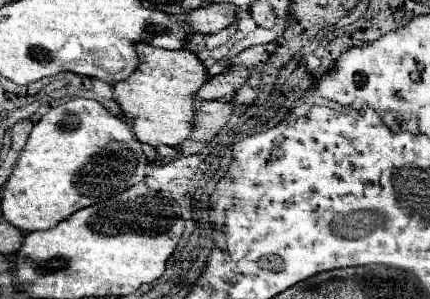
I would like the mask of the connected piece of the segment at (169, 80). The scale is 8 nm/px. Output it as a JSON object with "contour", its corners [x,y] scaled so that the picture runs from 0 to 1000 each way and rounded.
{"contour":[[[321,147],[316,161],[326,214],[302,268],[260,274],[265,328],[279,348],[288,388],[302,401],[316,462],[349,488],[414,488],[442,455],[451,401],[447,314],[484,268],[470,207],[433,161],[414,174],[386,174],[353,147]]]}

